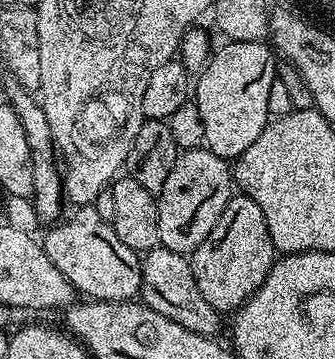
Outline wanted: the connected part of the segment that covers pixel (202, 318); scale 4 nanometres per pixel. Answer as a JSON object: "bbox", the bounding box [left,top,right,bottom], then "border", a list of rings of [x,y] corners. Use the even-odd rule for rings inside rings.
{"bbox":[139,247,223,337],"border":[[[160,247],[144,253],[139,296],[151,310],[163,314],[163,318],[171,318],[171,322],[179,322],[179,326],[195,334],[211,337],[218,335],[223,320],[222,313],[216,312],[211,302],[199,294],[199,286],[193,277],[193,265],[180,252]]]}

